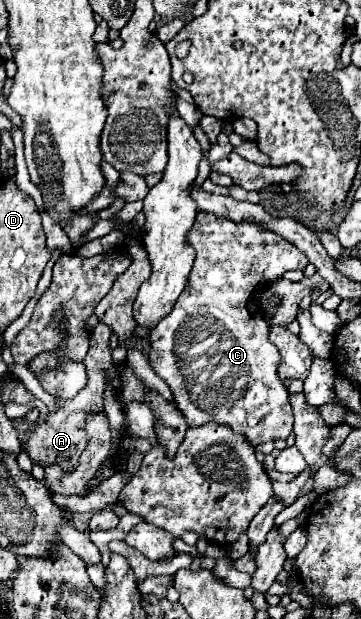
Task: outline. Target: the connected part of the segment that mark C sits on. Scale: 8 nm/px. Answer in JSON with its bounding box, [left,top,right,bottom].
[150,212,308,446]

